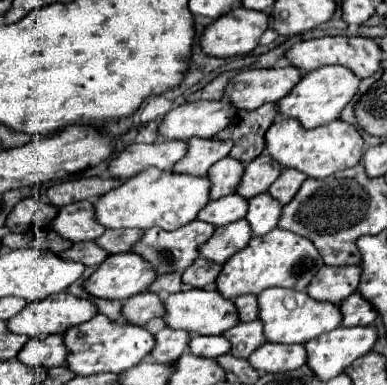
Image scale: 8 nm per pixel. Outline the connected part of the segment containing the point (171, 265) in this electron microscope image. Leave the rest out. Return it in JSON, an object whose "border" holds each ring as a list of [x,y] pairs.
{"border":[[[194,220],[174,232],[146,230],[132,252],[144,256],[160,276],[170,272],[182,274],[200,256],[200,244],[208,242],[212,234],[214,226],[202,220]]]}

